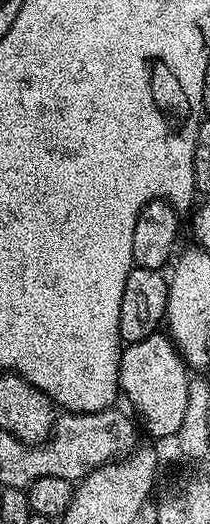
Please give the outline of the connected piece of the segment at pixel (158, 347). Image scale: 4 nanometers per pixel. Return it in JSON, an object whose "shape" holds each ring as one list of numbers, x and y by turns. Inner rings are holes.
{"shape":[[161,331,152,333,147,339,122,348,119,389,123,397,137,408,137,413,145,420,145,429,151,436,173,439,183,425,183,415,187,411,191,373,187,368,186,358,177,354,172,339,163,334]]}

